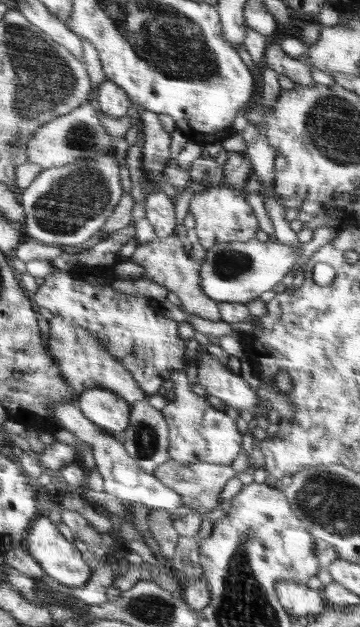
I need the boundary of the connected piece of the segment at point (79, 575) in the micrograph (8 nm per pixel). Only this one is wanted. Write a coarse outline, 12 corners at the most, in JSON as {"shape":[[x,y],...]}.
{"shape":[[40,511],[23,544],[60,584],[82,586],[92,570]]}

